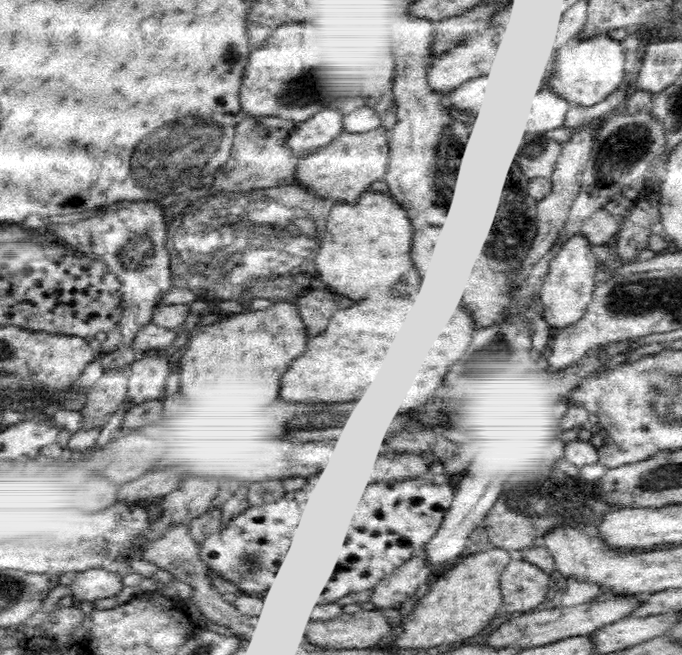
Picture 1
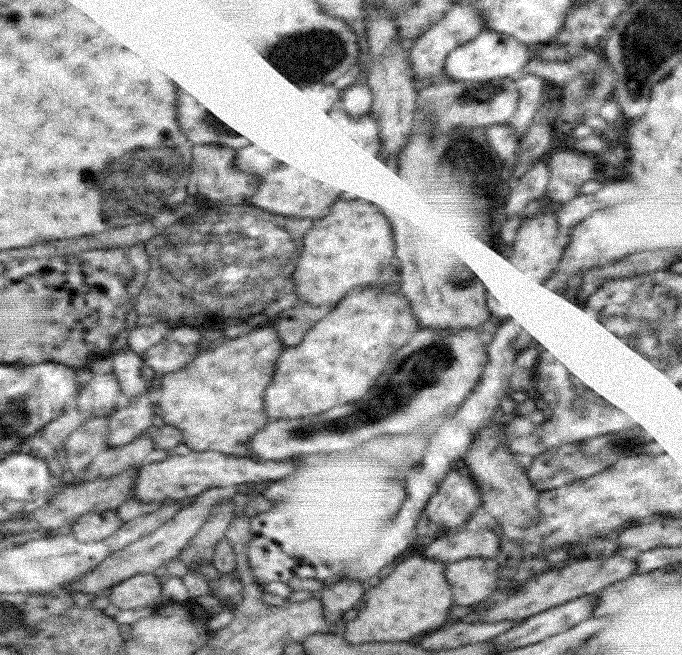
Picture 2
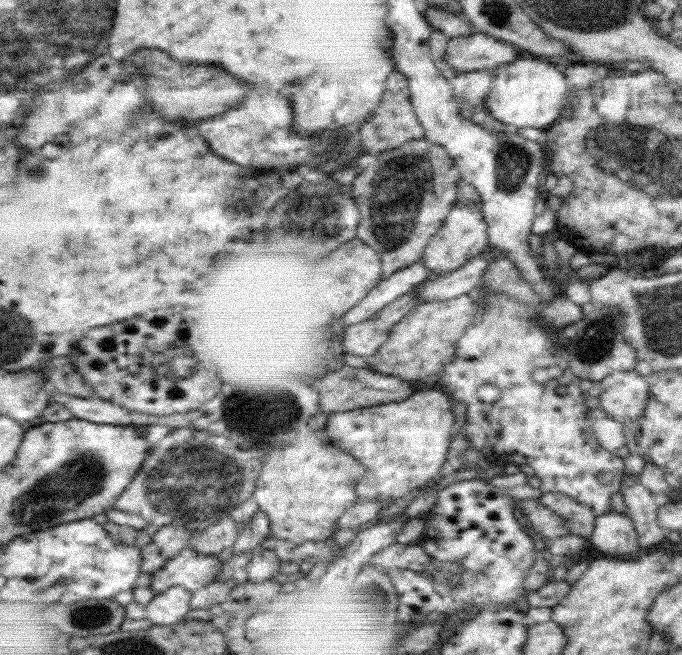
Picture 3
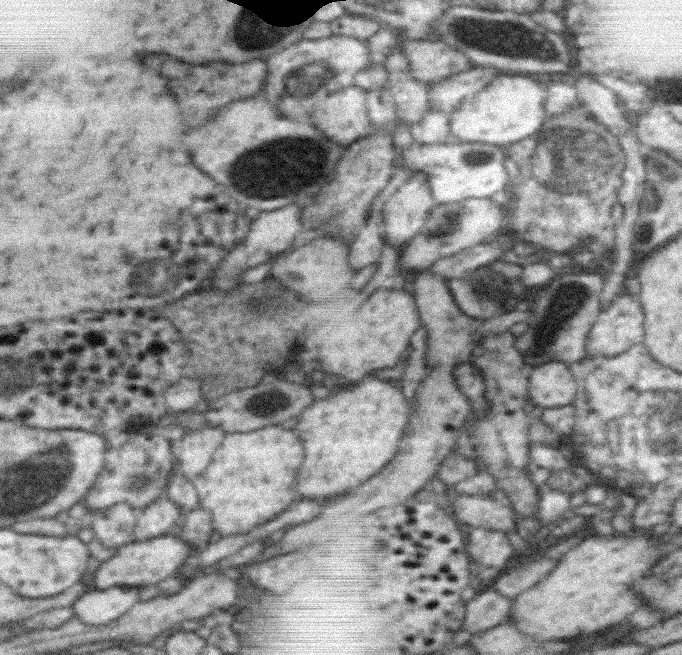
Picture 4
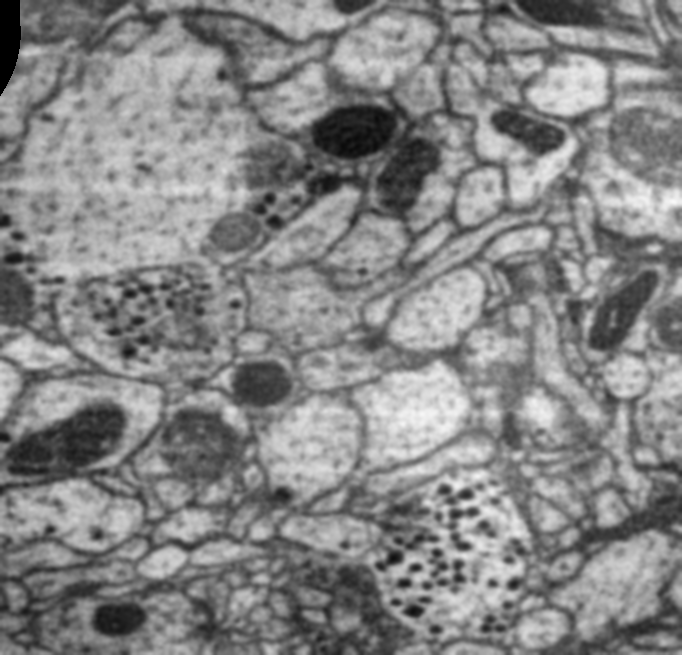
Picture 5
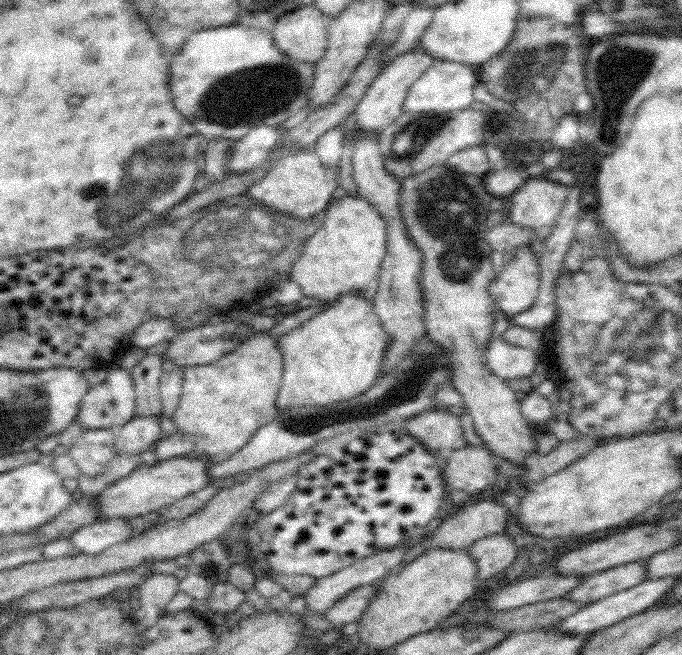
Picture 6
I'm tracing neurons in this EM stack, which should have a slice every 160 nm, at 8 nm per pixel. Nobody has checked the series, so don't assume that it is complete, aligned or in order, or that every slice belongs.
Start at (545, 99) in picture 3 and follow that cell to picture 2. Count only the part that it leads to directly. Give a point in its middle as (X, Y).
(530, 5)

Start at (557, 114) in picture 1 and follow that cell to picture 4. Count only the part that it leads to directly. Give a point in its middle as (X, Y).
(456, 172)

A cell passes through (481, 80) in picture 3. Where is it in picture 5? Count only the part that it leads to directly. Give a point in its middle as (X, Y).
(523, 66)

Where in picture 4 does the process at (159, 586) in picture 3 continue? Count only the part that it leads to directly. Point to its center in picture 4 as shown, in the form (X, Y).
(140, 565)

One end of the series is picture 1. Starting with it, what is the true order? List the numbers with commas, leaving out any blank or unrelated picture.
1, 2, 6, 4, 5, 3

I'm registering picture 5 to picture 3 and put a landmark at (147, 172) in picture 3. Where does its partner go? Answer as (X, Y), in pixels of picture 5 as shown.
(165, 138)

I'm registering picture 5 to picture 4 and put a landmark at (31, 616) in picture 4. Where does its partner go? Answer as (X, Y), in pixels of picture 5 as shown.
(88, 560)

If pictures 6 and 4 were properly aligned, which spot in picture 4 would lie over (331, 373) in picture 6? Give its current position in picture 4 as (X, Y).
(359, 445)

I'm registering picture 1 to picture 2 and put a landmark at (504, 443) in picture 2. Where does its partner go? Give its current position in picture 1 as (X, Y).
(558, 463)

